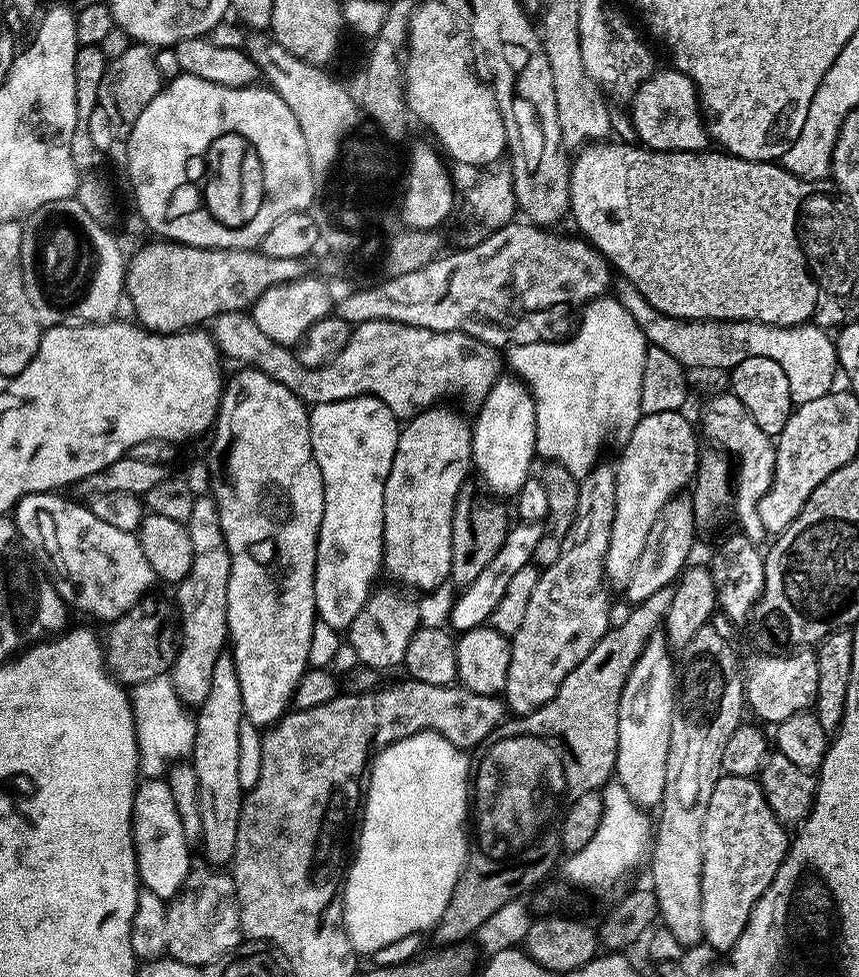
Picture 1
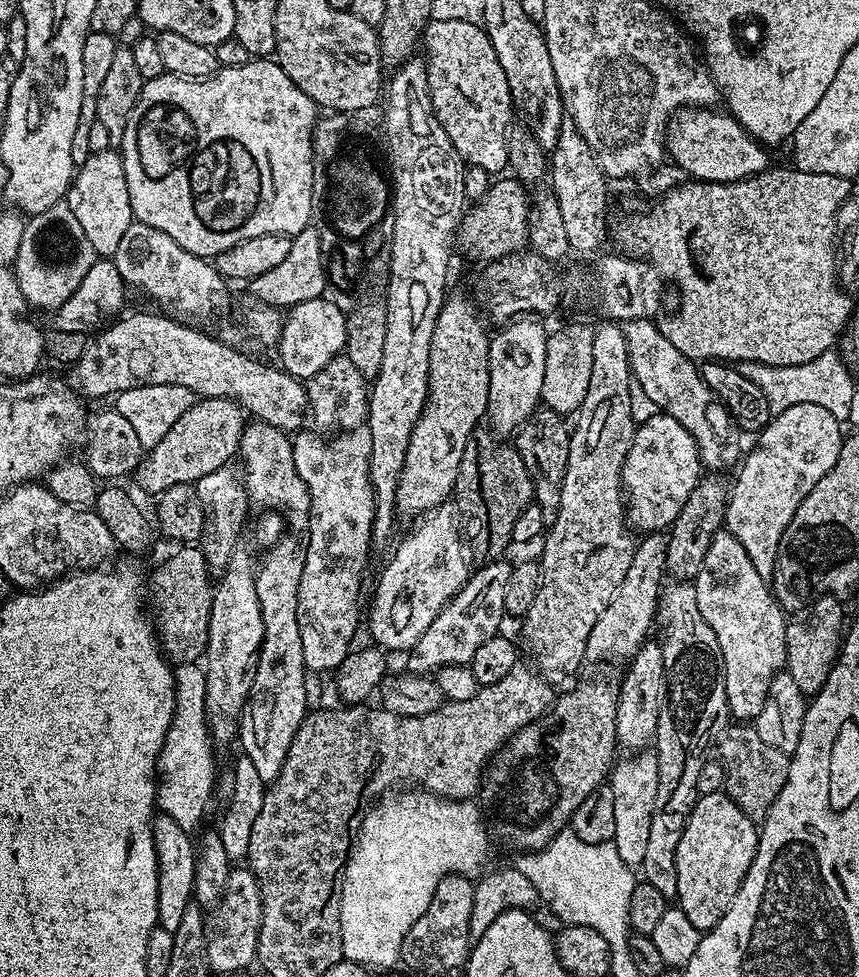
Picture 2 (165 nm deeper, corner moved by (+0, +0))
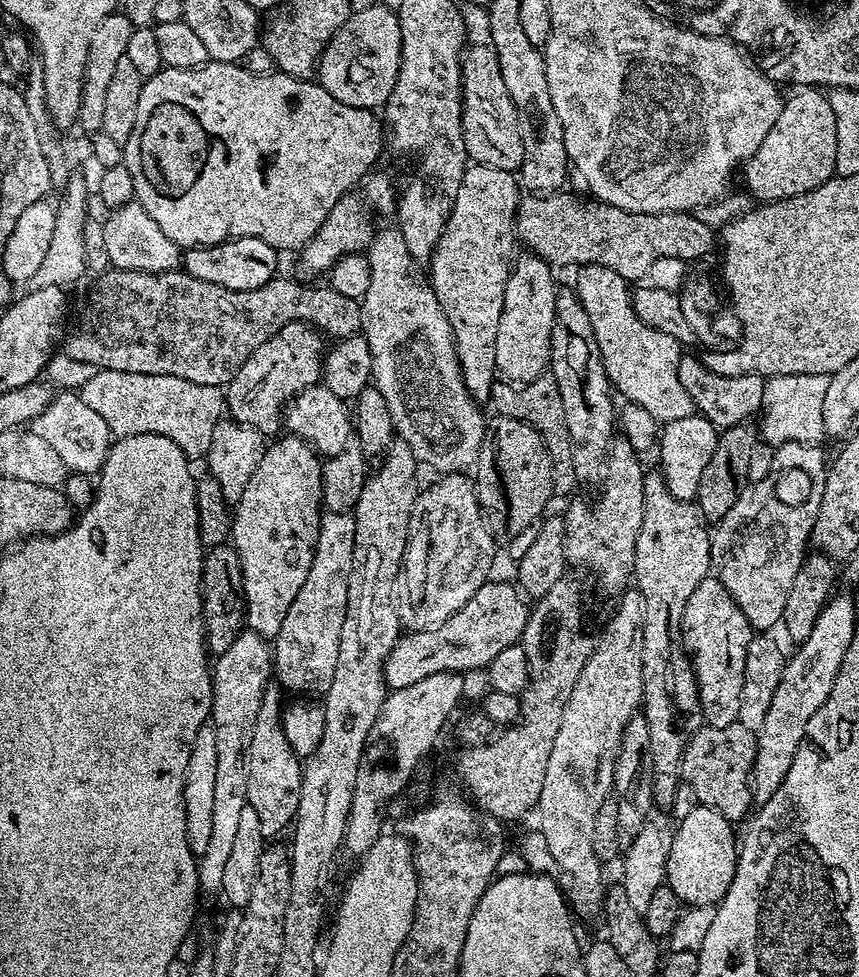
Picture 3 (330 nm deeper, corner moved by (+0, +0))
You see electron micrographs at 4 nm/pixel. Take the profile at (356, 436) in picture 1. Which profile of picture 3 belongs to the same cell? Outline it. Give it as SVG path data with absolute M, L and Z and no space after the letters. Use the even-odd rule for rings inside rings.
M325 511L320 517L320 527L316 529L316 546L312 553L312 561L308 567L306 580L302 582L302 586L298 590L298 594L294 598L294 602L290 602L290 610L286 610L286 618L282 618L282 622L275 629L276 644L274 640L274 651L270 656L270 664L274 669L274 676L276 672L276 680L284 688L289 688L292 694L308 694L316 683L327 681L332 667L336 664L336 655L338 654L338 642L340 641L340 623L344 617L344 599L346 598L346 590L348 589L348 571L352 565L352 547L354 546L354 530L356 529L353 517L342 512Z

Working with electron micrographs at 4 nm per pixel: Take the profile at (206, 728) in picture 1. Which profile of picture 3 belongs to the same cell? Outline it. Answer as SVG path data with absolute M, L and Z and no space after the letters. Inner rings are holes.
M284 434L281 440L261 451L258 466L254 466L254 474L250 474L250 482L246 482L246 488L234 502L236 513L230 516L230 544L232 540L234 559L239 565L242 612L247 623L248 620L252 623L249 625L280 625L282 618L286 618L286 610L290 610L290 602L294 602L302 582L306 580L322 515L321 467L321 457L309 444L297 436Z

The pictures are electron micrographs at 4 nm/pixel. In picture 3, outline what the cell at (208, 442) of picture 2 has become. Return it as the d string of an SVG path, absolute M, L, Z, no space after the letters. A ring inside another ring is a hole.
M292 321L285 324L276 333L269 336L268 340L249 354L241 366L233 374L226 385L226 412L238 424L245 424L256 429L261 434L272 432L282 424L282 409L287 401L301 392L303 388L311 388L321 377L322 348L320 352L321 337L314 328L307 324Z

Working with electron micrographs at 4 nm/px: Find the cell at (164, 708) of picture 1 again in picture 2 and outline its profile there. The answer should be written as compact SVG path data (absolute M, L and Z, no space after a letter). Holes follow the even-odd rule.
M199 663L175 665L176 705L174 718L170 722L170 730L166 730L166 738L162 742L160 758L156 761L158 783L156 798L161 813L169 815L185 832L195 833L195 828L204 820L204 811L208 808L208 799L212 796L212 787L216 784L216 760L212 754L214 741L208 731L206 718L206 674Z

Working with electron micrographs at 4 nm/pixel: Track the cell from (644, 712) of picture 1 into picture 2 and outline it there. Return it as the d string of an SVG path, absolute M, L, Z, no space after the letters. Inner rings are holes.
M640 750L624 759L628 760L621 759L610 773L610 787L614 790L614 838L611 843L618 850L622 862L636 870L644 863L646 845L650 839L650 818L654 818L654 798L658 798L658 758L655 751Z

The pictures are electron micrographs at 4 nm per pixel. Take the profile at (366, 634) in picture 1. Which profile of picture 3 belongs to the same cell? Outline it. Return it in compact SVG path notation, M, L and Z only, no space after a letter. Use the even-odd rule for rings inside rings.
M441 475L412 504L404 559L392 584L392 608L401 629L430 628L450 618L489 579L494 541L482 522L473 485L462 477Z

